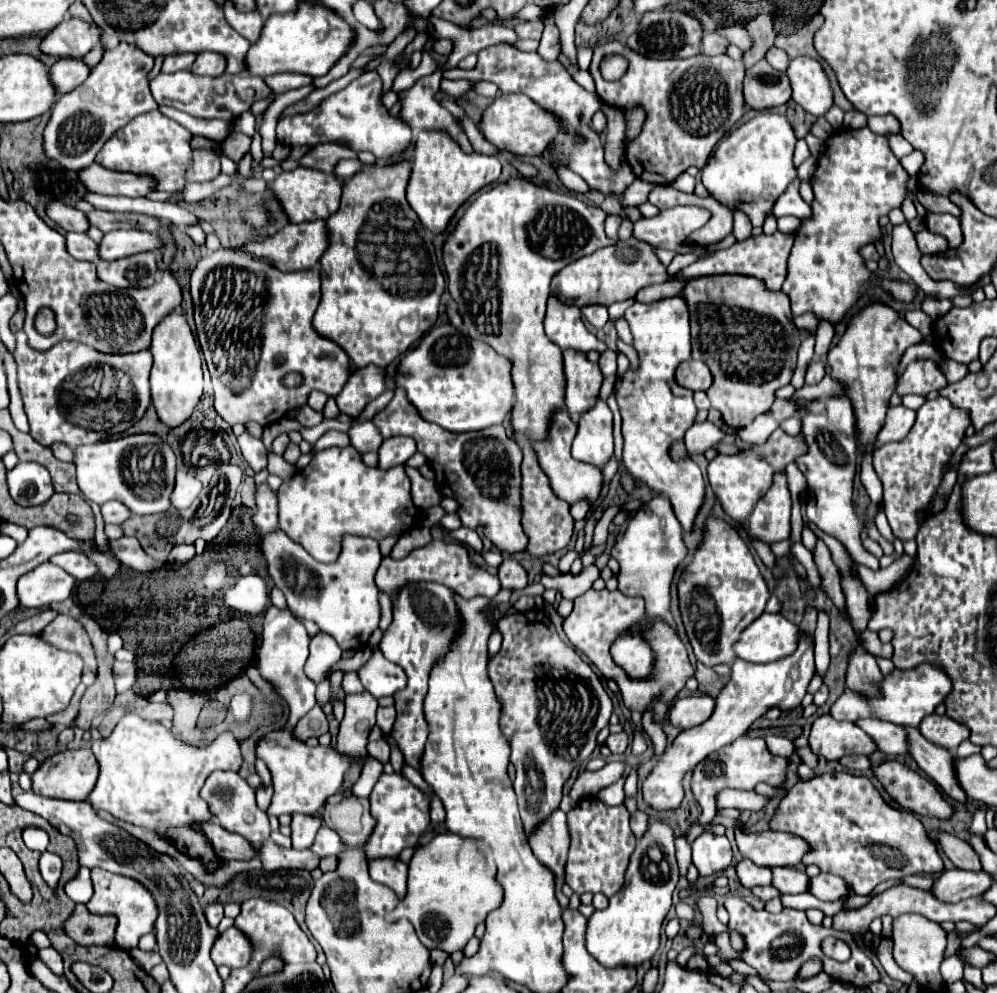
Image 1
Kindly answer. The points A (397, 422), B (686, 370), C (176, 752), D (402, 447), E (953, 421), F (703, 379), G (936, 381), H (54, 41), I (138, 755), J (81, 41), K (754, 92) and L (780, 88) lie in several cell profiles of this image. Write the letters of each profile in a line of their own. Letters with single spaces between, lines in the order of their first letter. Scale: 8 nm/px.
A
B F
C I
D
E
G
H J
K L

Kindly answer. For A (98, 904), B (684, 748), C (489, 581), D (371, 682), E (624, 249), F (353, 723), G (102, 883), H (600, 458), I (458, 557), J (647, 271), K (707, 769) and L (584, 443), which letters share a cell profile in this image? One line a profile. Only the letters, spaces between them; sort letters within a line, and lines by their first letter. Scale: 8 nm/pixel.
A G
B
C I
D
E J
F
H L
K

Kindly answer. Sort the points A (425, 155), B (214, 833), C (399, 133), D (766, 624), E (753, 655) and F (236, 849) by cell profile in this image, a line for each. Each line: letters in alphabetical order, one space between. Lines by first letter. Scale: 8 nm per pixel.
A
B F
C
D E

